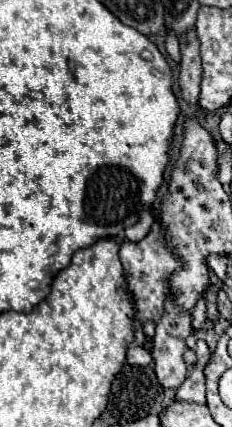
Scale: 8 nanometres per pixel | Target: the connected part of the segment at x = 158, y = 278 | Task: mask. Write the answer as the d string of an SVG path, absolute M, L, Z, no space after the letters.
M155 224L151 228L151 232L141 242L135 242L135 244L123 242L119 256L121 256L123 268L125 268L129 290L135 298L135 304L137 304L137 322L143 322L145 318L157 322L163 312L163 300L165 300L165 292L167 292L163 286L163 280L181 268L179 260L173 256L173 252L161 242L159 224Z

